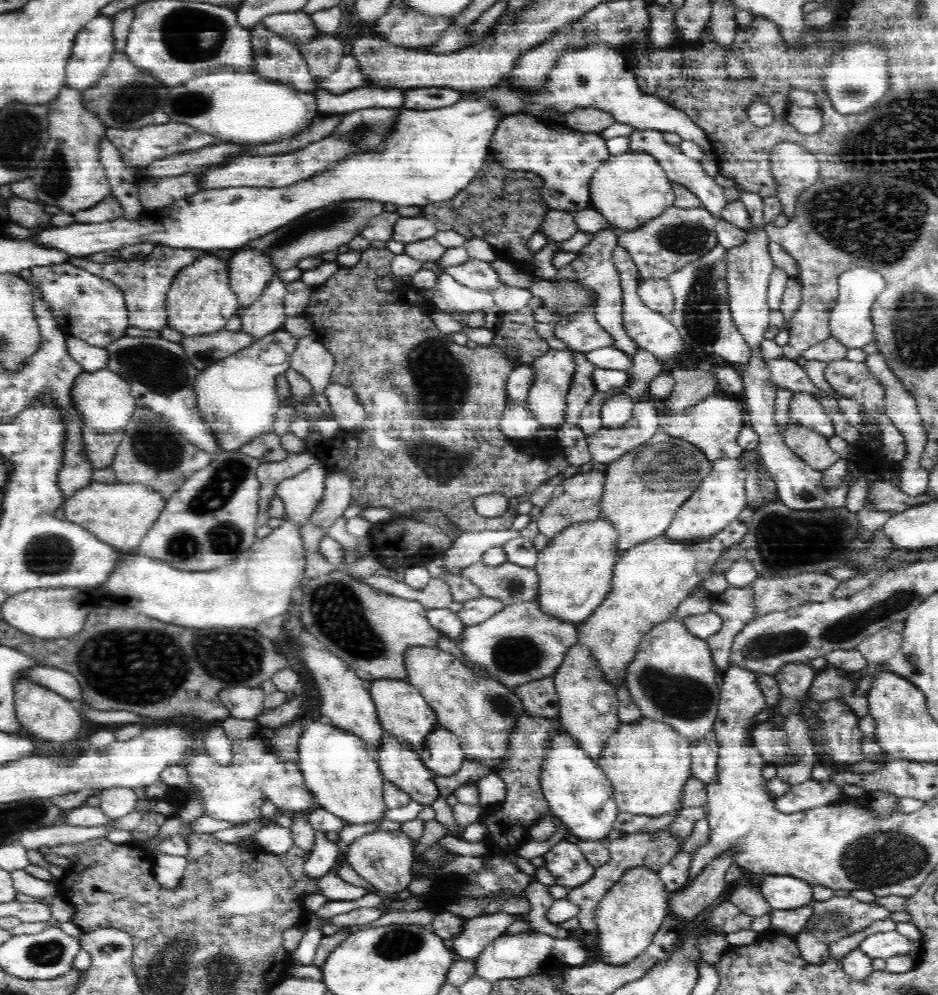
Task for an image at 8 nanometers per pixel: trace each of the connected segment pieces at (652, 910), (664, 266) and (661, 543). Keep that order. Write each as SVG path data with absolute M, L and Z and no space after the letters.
M630 867L608 889L606 896L598 904L596 910L596 927L598 927L595 935L595 946L598 947L599 956L603 964L612 966L620 966L628 964L632 960L636 960L643 950L651 943L654 935L660 929L660 924L664 921L665 900L668 900L670 891L664 887L663 880L660 879L659 873L652 871L648 867Z
M669 207L665 212L638 231L618 236L618 246L626 249L642 280L664 280L687 263L695 262L719 244L716 233L717 219L705 208Z
M744 508L724 531L712 536L712 539L696 540L692 542L694 545L684 545L660 534L622 552L613 570L609 593L577 628L579 644L587 648L601 676L612 684L614 691L626 683L627 667L640 649L642 638L656 625L674 618L676 608L699 586L700 577L706 574L724 550L738 544L747 535L755 512Z

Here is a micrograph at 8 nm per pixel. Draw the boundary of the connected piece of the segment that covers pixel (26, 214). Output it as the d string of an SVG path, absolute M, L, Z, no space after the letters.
M16 196L7 204L9 219L24 232L45 227L51 223L52 216L46 214L43 208L44 204L40 202L34 203Z

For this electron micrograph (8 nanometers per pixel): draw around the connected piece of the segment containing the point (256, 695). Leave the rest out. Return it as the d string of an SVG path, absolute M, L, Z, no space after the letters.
M236 686L219 693L219 701L237 719L255 719L264 712L265 693L259 688Z

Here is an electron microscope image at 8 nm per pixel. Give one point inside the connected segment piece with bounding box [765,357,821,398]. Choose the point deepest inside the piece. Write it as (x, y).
(783, 372)

